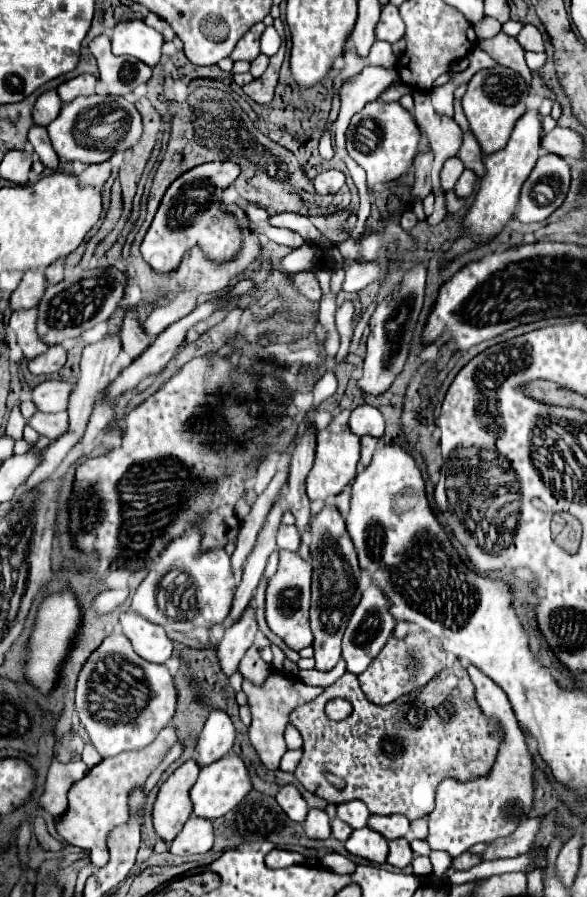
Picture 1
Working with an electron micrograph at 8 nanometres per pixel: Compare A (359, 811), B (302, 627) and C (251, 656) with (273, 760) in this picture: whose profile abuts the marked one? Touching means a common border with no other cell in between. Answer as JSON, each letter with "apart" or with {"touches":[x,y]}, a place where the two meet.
{"A":"apart","B":"apart","C":{"touches":[258,683]}}

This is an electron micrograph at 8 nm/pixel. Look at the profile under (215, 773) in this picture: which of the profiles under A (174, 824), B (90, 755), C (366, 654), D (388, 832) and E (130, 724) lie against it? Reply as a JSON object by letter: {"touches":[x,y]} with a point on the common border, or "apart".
{"A":{"touches":[190,789]},"B":"apart","C":"apart","D":"apart","E":"apart"}

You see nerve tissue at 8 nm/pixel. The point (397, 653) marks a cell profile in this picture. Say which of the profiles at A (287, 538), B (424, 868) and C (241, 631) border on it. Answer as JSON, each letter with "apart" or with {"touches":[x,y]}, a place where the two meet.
{"A":"apart","B":"apart","C":"apart"}

